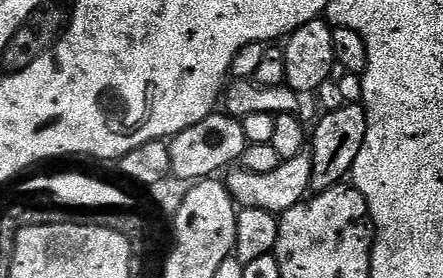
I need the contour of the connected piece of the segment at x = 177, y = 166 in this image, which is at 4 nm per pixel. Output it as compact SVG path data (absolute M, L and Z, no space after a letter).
M215 111L208 115L208 119L200 119L200 123L192 123L192 127L169 138L168 144L170 176L193 183L204 181L237 166L242 160L248 142L239 118L230 116L226 111Z

